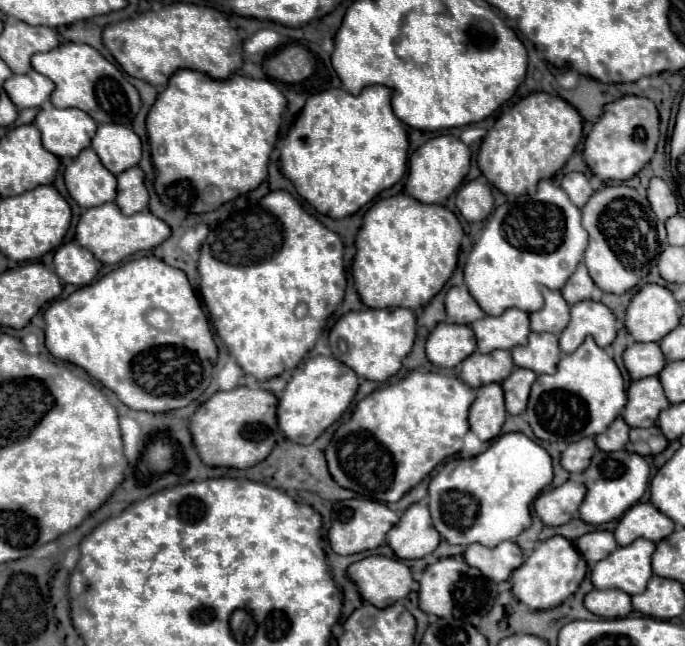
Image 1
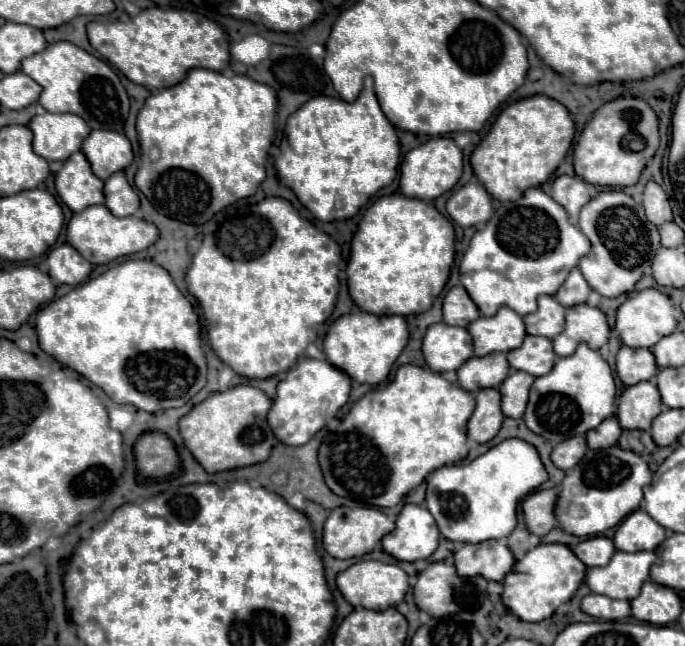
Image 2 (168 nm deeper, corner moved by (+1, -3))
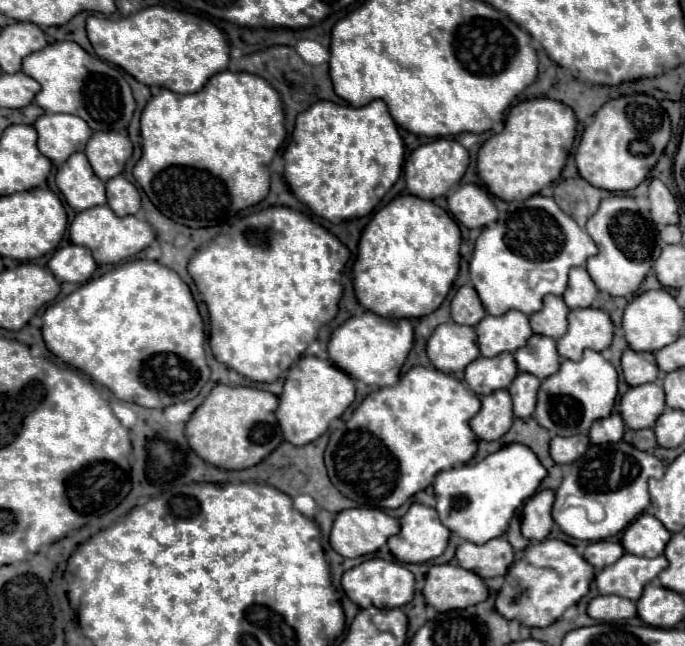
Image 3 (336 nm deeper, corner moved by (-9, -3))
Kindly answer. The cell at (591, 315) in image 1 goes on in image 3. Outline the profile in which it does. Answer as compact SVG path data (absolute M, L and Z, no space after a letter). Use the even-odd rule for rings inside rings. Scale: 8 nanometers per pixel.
M572 309L568 323L568 333L556 341L564 359L580 361L584 349L602 351L612 343L612 321L600 309Z

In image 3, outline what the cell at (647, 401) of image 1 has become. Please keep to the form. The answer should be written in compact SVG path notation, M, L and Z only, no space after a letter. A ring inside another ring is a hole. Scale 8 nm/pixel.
M656 383L630 387L620 399L620 415L630 429L648 429L664 411L664 393Z

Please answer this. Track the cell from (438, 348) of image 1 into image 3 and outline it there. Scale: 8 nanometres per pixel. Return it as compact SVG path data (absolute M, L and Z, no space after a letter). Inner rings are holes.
M454 321L438 325L426 343L426 353L438 371L464 371L480 355L474 327L454 325Z

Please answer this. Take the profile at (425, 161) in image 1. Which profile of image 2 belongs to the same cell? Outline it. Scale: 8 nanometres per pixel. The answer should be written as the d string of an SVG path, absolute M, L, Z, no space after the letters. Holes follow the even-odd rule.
M434 137L424 145L406 153L400 165L400 191L406 197L432 201L454 189L454 185L462 175L462 167L464 167L462 149L450 137Z

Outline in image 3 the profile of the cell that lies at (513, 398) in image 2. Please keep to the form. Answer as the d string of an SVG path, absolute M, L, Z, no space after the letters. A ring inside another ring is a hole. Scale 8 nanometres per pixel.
M518 373L518 377L508 387L508 393L514 401L514 415L516 417L530 417L534 413L536 405L536 393L538 393L540 379L532 373Z

